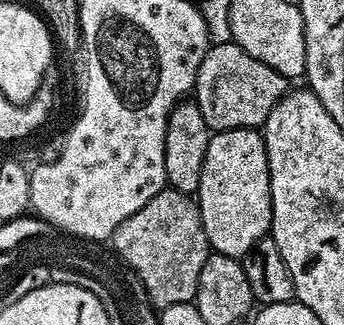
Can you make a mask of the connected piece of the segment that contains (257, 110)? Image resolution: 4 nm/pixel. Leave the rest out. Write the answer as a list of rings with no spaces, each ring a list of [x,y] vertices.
[[[231,41],[209,46],[196,70],[194,102],[202,109],[202,117],[213,132],[235,127],[263,128],[270,117],[270,109],[274,109],[285,93],[284,76],[270,69],[270,65],[250,57],[250,53]]]

